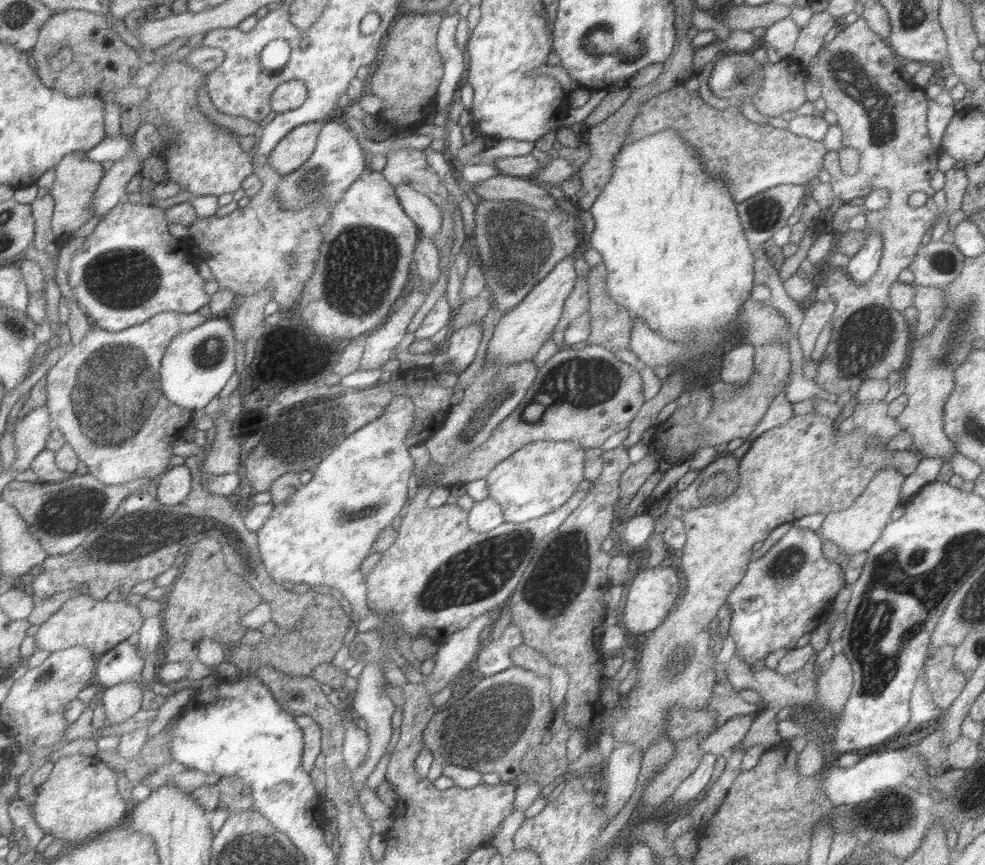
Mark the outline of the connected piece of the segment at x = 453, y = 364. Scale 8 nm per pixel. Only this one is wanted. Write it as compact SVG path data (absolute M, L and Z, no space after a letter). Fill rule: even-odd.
M483 322L463 326L449 340L449 362L445 362L445 366L449 366L449 374L461 374L475 362L479 346L483 344Z

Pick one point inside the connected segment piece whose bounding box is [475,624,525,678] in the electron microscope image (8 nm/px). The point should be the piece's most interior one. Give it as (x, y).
(495, 656)

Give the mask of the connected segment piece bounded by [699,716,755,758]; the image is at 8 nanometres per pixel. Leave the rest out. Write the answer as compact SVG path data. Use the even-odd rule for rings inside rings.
M733 716L719 730L713 730L707 738L703 738L699 748L705 754L715 754L715 756L727 758L731 748L739 746L739 742L745 738L747 728L753 720L755 720L755 716Z

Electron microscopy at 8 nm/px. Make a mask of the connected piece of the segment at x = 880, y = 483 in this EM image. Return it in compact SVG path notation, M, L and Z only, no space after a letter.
M883 468L873 476L873 480L867 484L863 494L851 504L851 508L825 514L825 520L819 528L819 538L833 542L839 548L839 552L843 552L847 558L867 552L883 536L885 526L891 522L891 512L895 506L899 506L903 482L905 476L899 474L895 468Z

